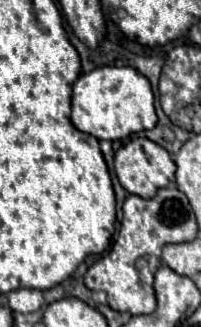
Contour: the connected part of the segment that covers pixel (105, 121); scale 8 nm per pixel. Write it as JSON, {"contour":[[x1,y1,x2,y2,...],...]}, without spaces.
{"contour":[[96,67,90,73,82,73,72,87,72,115,70,115,70,119,76,125,76,129,80,129,96,139,108,139,108,141,124,139,132,133,152,129,156,125,158,117,154,111,154,95,150,89,150,81,132,67]]}

